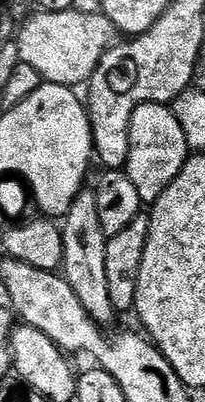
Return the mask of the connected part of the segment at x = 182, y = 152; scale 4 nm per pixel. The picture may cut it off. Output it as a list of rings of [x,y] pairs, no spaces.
[[[161,102],[141,104],[133,112],[129,120],[129,160],[125,173],[133,185],[137,187],[137,196],[141,196],[144,204],[153,204],[177,180],[177,172],[181,172],[187,163],[189,147],[185,140],[185,132],[181,132],[181,124],[177,124],[177,116],[170,105]]]

